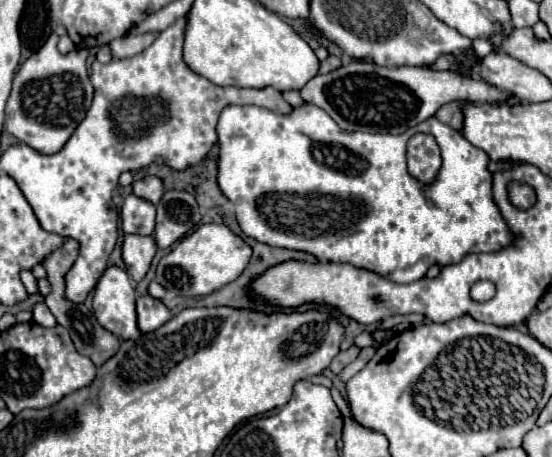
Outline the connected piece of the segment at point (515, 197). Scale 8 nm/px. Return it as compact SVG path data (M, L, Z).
M511 181L508 185L510 203L518 209L530 209L534 205L534 191L526 184Z

